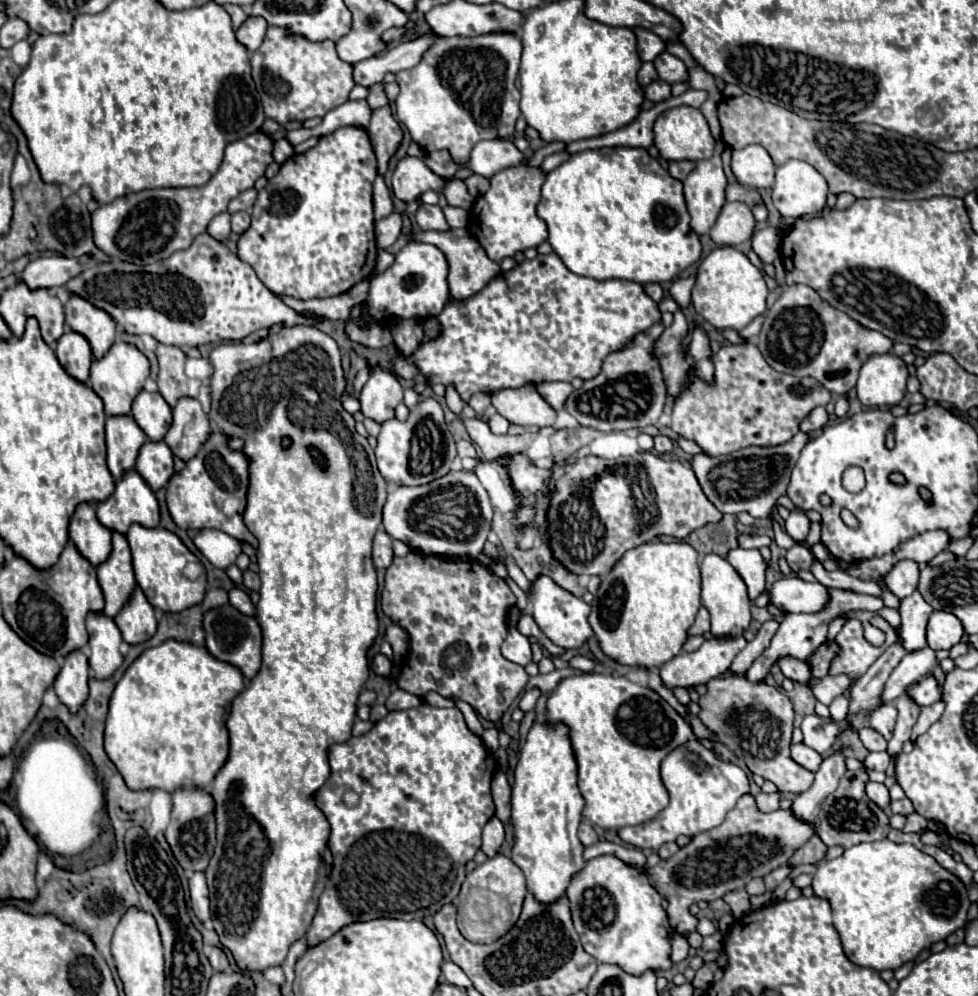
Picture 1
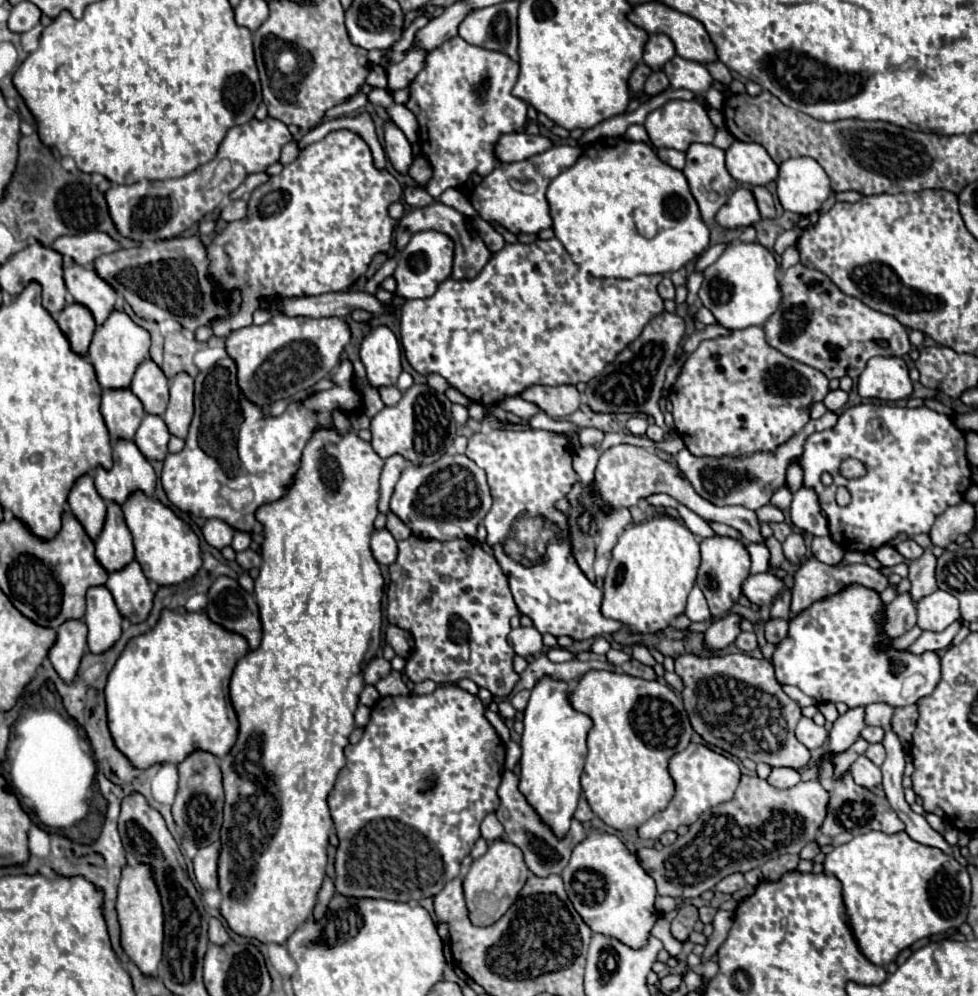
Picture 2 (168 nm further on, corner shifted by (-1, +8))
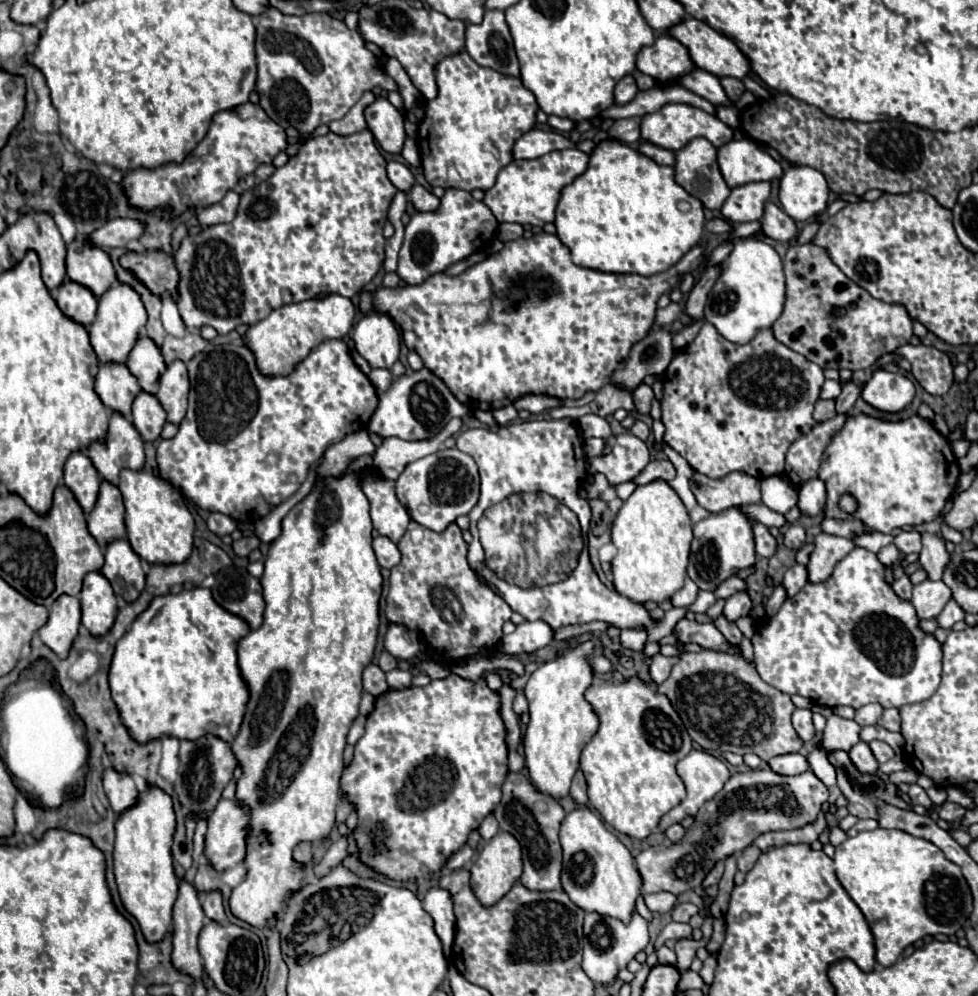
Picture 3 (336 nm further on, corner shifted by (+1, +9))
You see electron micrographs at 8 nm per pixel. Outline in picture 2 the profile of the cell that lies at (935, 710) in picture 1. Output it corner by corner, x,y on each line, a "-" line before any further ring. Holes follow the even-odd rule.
909,705
909,707
897,707
891,717
891,729
899,737
899,741
905,749
909,749
909,745
911,745
911,733
915,729
917,715
919,715
917,705

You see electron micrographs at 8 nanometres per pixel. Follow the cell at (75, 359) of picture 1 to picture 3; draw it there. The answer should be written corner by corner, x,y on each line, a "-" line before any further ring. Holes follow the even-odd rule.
67,280
53,292
53,296
59,310
73,322
85,328
93,324
93,318
97,314
97,298
85,286

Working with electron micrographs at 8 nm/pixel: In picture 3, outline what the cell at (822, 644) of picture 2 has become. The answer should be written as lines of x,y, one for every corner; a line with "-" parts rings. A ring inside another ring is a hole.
855,546
821,584
807,582
797,596
787,598
781,610
755,628
751,638
759,676
785,694
799,694
813,704
835,708
853,706
855,710
877,702
883,708
901,708
905,704
929,698
941,682
941,644
935,636
917,628
917,614
911,602
897,598
883,580
885,566
865,548

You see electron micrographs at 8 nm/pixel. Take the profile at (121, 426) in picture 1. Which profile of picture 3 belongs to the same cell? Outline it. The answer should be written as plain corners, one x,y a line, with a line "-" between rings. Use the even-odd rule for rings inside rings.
101,364
95,392
107,408
129,418
133,398
137,398
141,388
125,364

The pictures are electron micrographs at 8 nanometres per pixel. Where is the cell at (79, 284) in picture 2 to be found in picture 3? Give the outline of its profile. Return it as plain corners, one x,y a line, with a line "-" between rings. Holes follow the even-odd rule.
75,238
67,248
67,278
89,288
95,296
101,296
111,282
115,282
115,268
109,254
91,246
83,238

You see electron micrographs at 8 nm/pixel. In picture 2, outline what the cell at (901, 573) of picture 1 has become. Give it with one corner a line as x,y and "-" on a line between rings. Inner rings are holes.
907,539
907,541
899,543
899,545
897,545
897,551
899,551
903,557
907,557
907,559
917,559
919,555
923,555
923,547
919,547
913,539

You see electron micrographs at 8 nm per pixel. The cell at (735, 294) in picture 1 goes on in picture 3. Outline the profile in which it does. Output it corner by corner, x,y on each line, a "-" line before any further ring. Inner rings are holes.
753,236
735,242
731,254
719,264
721,274
709,292
705,304
705,320
711,322
721,336
735,344
753,340
755,332
769,328
781,314
785,302
785,276
779,254
773,246

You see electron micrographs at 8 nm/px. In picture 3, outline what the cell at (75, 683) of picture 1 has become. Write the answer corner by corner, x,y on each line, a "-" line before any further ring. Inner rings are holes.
61,596
53,606
47,624
39,630
41,642
61,660
69,656
73,640
81,626
81,606
75,596

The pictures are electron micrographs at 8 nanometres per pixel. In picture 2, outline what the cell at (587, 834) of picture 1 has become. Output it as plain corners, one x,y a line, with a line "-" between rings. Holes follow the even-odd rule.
581,795
579,797
579,805
577,805
577,811
575,811
575,819
579,819
579,821
591,821
595,815
593,815
593,811
591,811
591,807
589,807
589,803
587,803
587,799

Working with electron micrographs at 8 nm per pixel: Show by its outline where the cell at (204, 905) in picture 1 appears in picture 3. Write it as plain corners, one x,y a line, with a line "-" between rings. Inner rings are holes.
221,800
209,818
205,834
205,858
217,870
225,872
245,858
249,814
235,800

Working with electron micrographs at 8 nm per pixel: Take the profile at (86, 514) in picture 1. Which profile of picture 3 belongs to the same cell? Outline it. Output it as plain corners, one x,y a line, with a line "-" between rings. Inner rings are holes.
73,452
69,456
65,464
65,486
73,492
83,512
89,514
93,502
97,502
97,486
101,486
101,478
85,452

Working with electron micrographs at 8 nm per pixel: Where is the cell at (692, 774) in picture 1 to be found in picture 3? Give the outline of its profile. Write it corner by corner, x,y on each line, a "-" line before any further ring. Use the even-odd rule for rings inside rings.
695,748
677,762
677,774
681,776
687,788
687,798
661,818
661,830
669,828
675,822
681,822
685,816
695,816
697,810
707,800
711,800
731,776
723,760
707,754
705,750

